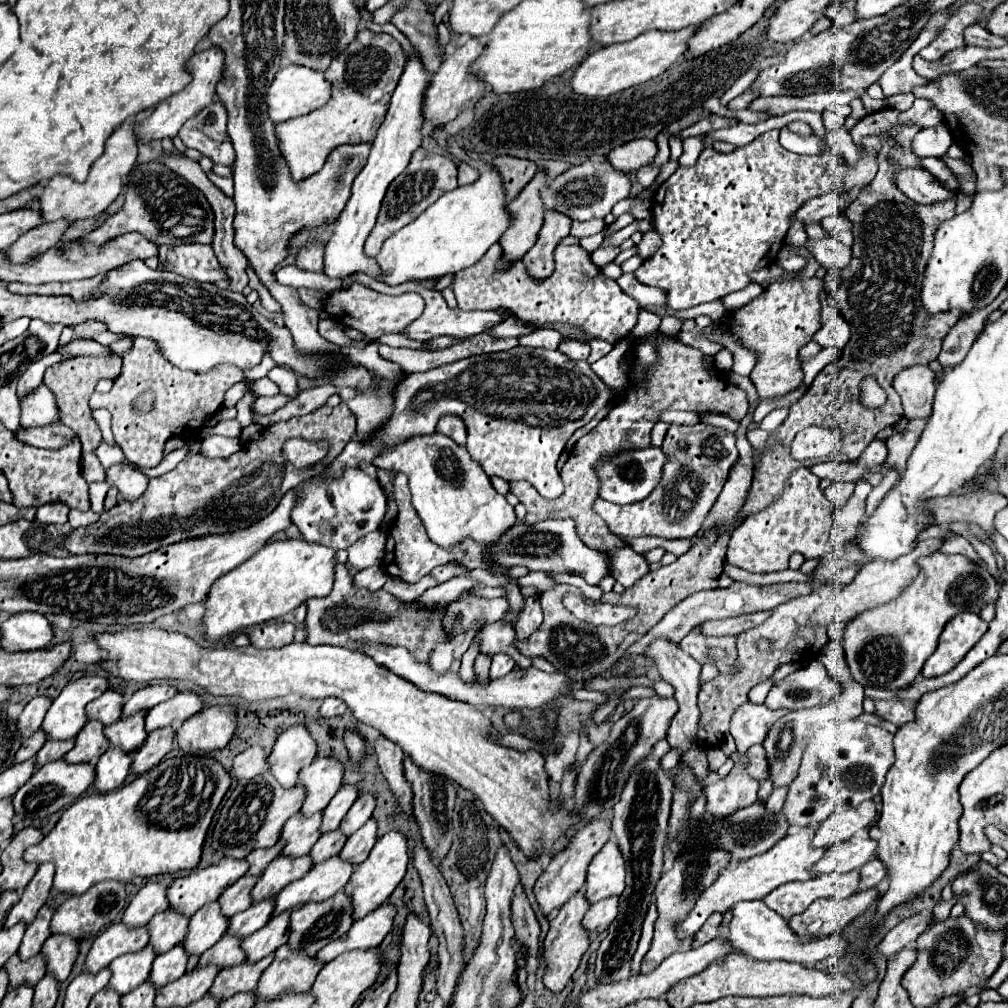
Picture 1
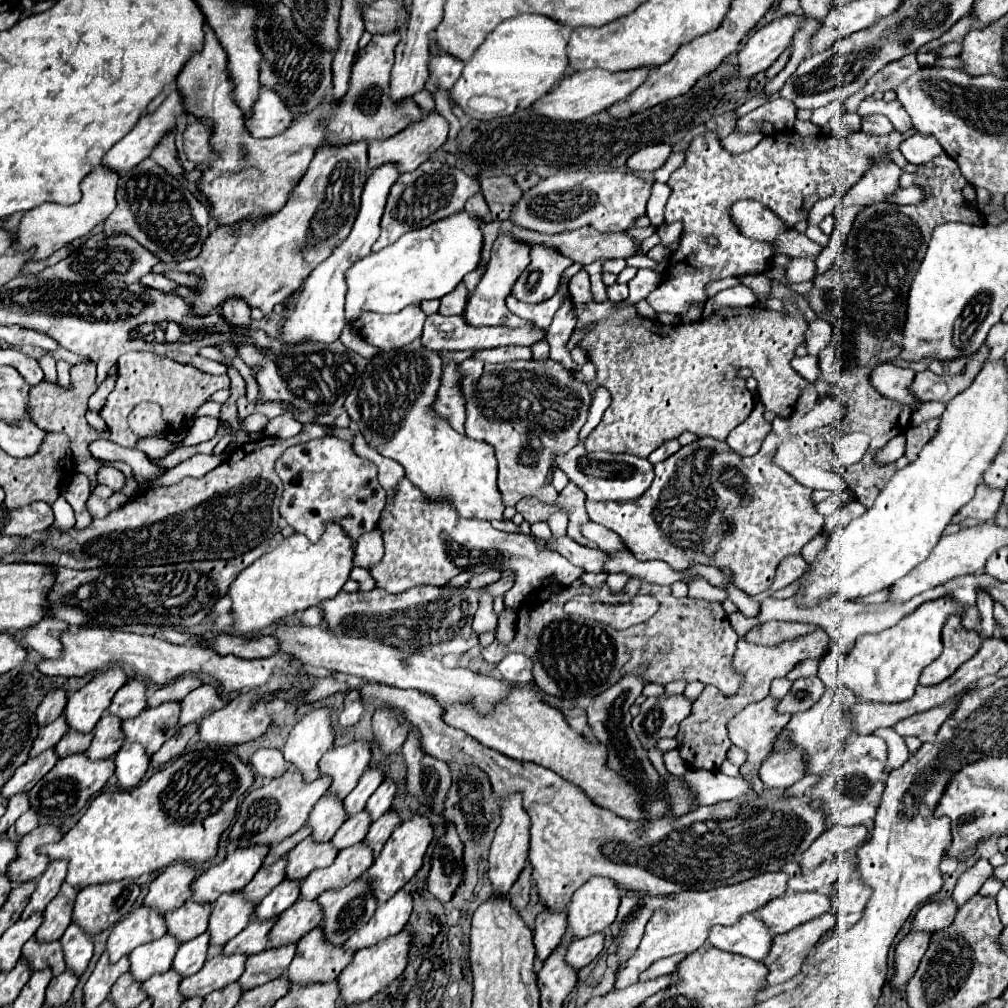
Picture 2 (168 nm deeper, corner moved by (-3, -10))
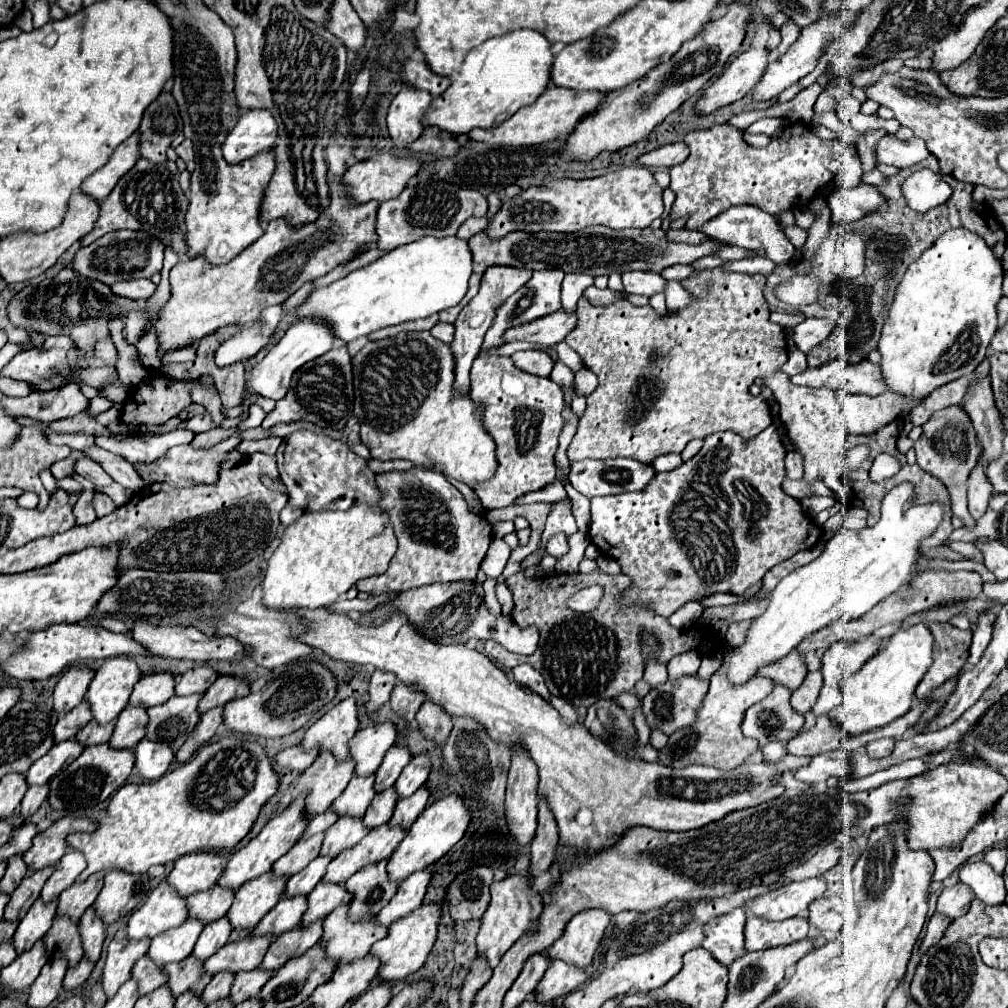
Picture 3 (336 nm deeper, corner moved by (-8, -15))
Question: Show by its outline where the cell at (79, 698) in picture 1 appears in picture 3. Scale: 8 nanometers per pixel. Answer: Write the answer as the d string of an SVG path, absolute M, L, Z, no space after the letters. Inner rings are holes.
M111 657L89 683L85 701L91 705L95 723L113 721L127 705L133 685L141 679L137 663L129 657Z

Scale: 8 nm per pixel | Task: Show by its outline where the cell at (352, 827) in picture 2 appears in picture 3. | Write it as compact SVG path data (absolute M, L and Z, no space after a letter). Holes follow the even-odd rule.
M387 789L387 791L375 795L371 805L367 807L367 813L363 815L363 825L367 829L375 829L379 825L385 825L391 819L395 803L397 803L397 797L395 797L393 789Z

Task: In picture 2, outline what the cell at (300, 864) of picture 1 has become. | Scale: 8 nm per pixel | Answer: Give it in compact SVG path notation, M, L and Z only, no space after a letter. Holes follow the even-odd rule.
M308 836L288 854L286 876L294 880L306 878L312 870L330 866L336 856L338 850L334 850L332 842L314 842L314 838Z

